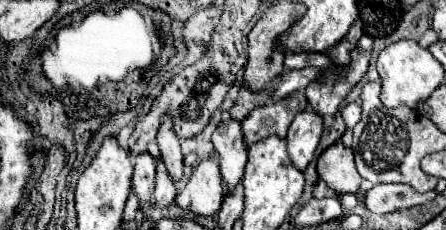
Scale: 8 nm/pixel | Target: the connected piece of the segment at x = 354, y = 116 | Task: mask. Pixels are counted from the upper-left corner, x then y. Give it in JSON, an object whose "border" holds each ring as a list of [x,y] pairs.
{"border":[[[357,102],[347,104],[347,106],[343,108],[341,116],[343,116],[345,124],[347,124],[349,128],[353,128],[353,126],[355,126],[355,124],[361,120],[361,104],[357,104]]]}

